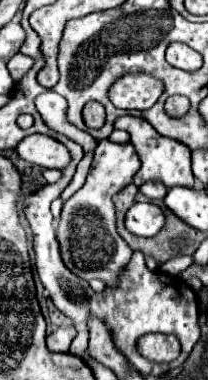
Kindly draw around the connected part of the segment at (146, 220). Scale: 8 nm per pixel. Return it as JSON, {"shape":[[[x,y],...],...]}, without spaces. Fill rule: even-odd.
{"shape":[[[153,202],[133,204],[125,216],[125,226],[135,236],[155,236],[165,226],[163,210]]]}

